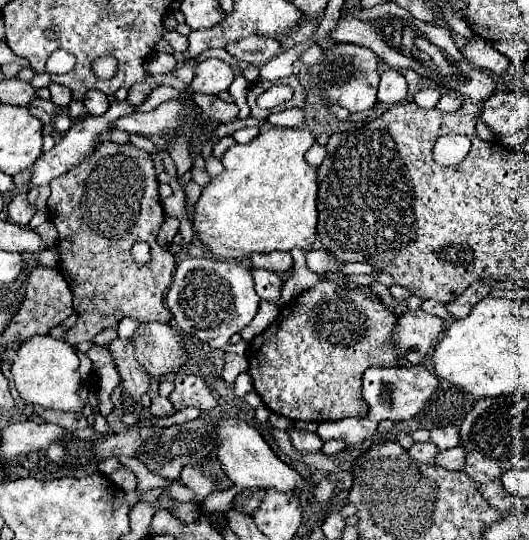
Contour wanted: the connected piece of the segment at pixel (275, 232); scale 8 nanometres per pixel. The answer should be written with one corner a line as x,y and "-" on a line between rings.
269,128
261,132
253,142
241,146
233,144
223,154
225,172
211,180
195,206
193,228
197,238
205,244
207,250
215,254
215,258
233,258
243,260
251,252
273,252
283,250
289,252
293,248
309,250
315,242
317,234
317,168
307,164
305,152
315,142
313,132
309,128

